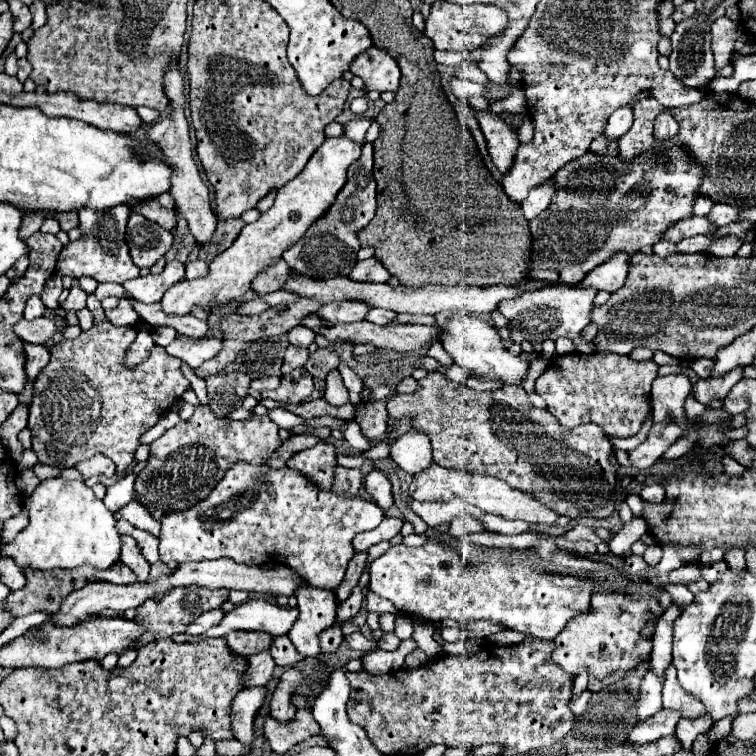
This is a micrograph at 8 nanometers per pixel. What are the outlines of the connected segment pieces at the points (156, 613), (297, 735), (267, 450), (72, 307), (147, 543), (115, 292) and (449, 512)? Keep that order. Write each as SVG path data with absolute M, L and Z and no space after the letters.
M200 586L172 588L160 600L158 598L146 600L138 608L138 614L134 618L134 622L144 628L144 634L138 638L136 648L152 642L154 638L168 638L168 636L172 636L176 632L184 632L186 630L186 624L192 624L192 620L196 620L202 612L212 610L212 608L218 608L226 600L228 600L228 592L212 592L210 588L200 588Z
M298 710L294 720L290 722L280 722L268 714L264 718L262 732L274 752L286 754L290 748L294 748L302 740L316 736L320 728L318 728L318 722L312 718L310 710Z
M198 406L190 420L176 424L152 442L148 466L138 472L134 496L144 506L162 508L164 512L190 508L208 496L212 486L222 480L224 472L236 460L264 464L264 458L268 458L280 444L278 426L266 414L252 416L250 420L228 420L218 418L208 406Z
M72 280L70 296L68 296L68 298L66 298L66 302L62 302L60 306L62 306L64 310L76 312L76 310L80 310L80 308L84 308L84 306L86 306L86 298L88 298L88 294L86 294L86 292L80 288L78 280Z
M128 524L128 528L126 528L124 534L130 534L140 544L140 552L142 552L142 556L150 564L158 562L158 538L154 534L150 534L148 530L140 530L140 528L132 526L132 524Z
M98 284L98 288L92 292L98 300L104 300L108 296L126 296L124 288L120 284Z
M456 499L447 503L435 502L412 502L410 508L428 524L428 526L438 526L449 523L458 516L463 509L463 505Z

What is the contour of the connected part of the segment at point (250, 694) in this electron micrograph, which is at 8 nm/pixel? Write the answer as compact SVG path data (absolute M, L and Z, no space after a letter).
M248 688L242 690L232 702L232 734L242 744L252 742L252 722L256 712L260 710L266 696L266 688Z

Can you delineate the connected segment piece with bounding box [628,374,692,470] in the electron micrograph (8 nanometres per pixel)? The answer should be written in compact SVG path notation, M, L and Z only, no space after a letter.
M668 374L668 376L658 376L652 382L652 398L654 398L654 426L646 438L646 442L634 450L630 450L630 460L634 468L650 468L654 466L662 454L678 440L684 436L684 432L688 430L688 420L686 420L686 410L684 410L684 402L688 398L692 390L690 378L684 374Z

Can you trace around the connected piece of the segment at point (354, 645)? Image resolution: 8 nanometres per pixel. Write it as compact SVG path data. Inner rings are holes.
M352 632L348 636L344 636L348 648L352 650L370 650L370 640L366 640L360 632Z

